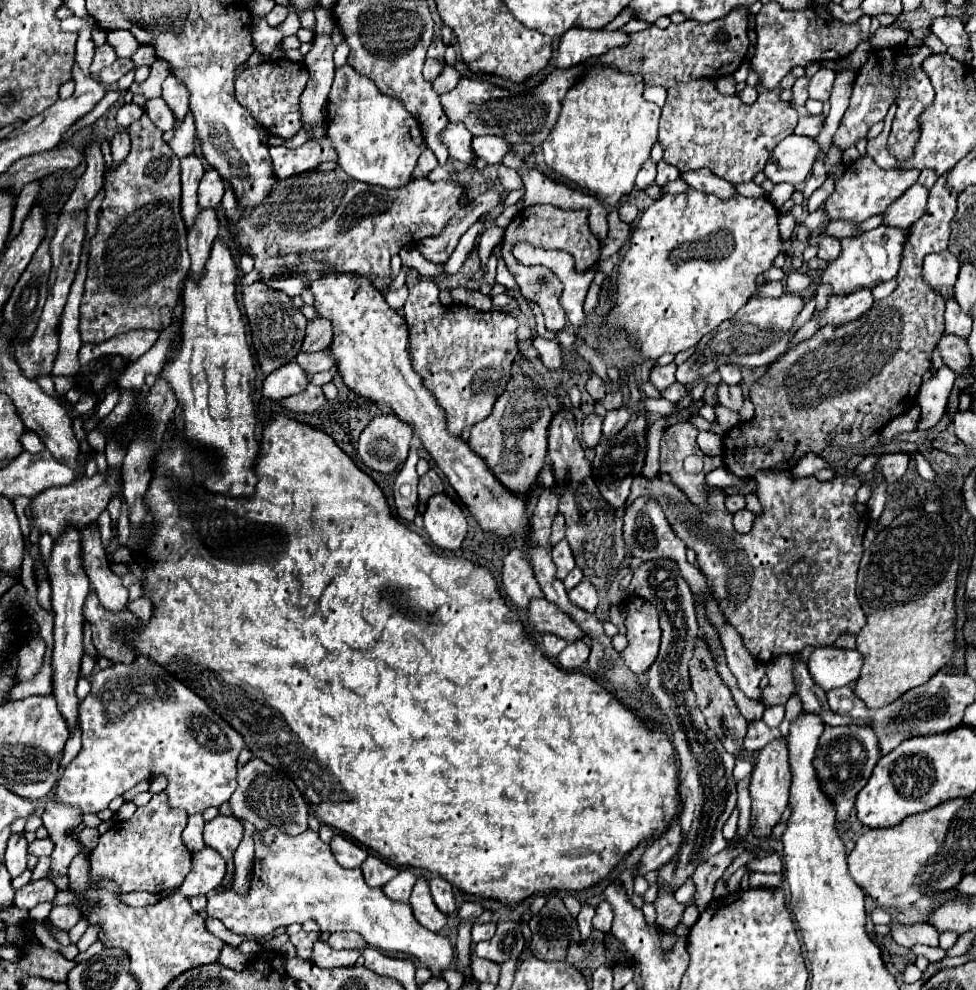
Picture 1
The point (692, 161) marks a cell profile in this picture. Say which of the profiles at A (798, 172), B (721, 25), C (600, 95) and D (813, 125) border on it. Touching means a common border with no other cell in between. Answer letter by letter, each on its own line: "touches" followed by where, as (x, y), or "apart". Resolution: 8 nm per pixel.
A: touches (773, 148)
B: touches (693, 80)
C: touches (658, 123)
D: touches (794, 125)

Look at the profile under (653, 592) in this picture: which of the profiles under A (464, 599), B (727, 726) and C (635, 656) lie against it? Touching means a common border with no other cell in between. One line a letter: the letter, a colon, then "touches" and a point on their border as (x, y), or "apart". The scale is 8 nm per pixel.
A: touches (678, 771)
B: touches (699, 706)
C: touches (658, 622)

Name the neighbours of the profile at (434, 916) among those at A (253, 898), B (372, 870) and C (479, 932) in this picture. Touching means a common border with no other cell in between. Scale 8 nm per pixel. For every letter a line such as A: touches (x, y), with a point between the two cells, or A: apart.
A: touches (418, 921)
B: apart
C: apart

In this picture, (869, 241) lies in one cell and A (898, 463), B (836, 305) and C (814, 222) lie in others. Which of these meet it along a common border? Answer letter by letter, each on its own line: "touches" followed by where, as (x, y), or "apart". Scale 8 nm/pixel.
A: apart
B: touches (852, 292)
C: apart

